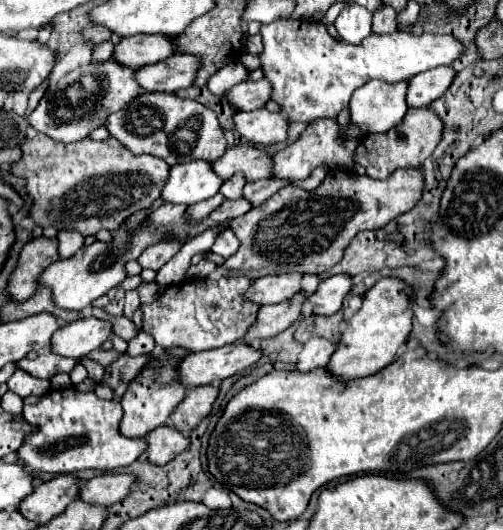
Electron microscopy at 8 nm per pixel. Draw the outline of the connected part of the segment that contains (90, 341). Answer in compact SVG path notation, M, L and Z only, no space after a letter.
M83 318L59 328L53 334L51 352L69 358L83 358L91 350L101 348L101 344L111 336L111 324L97 318Z

